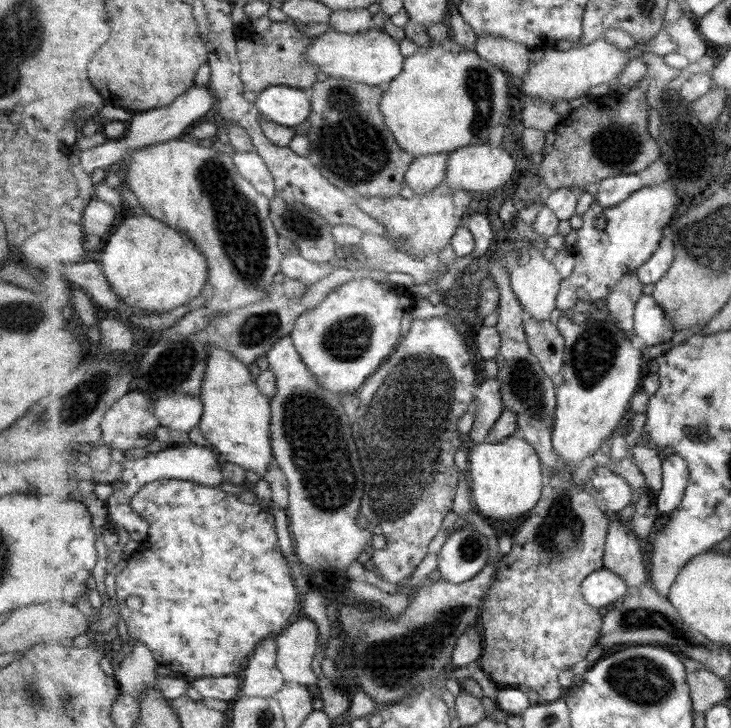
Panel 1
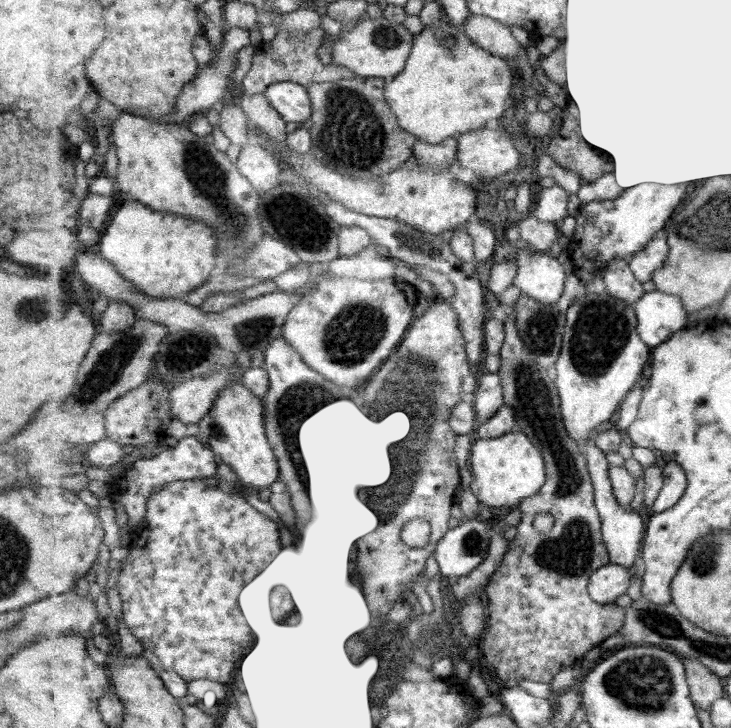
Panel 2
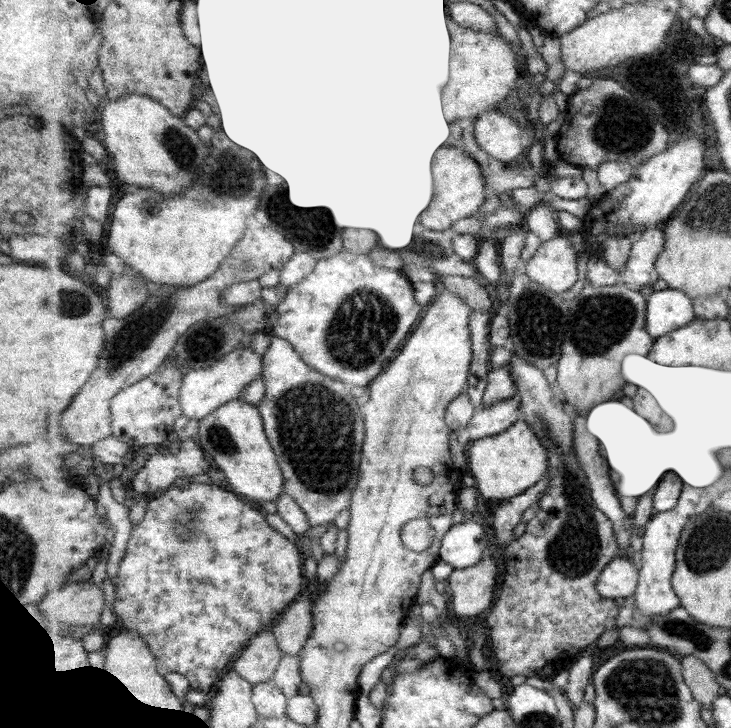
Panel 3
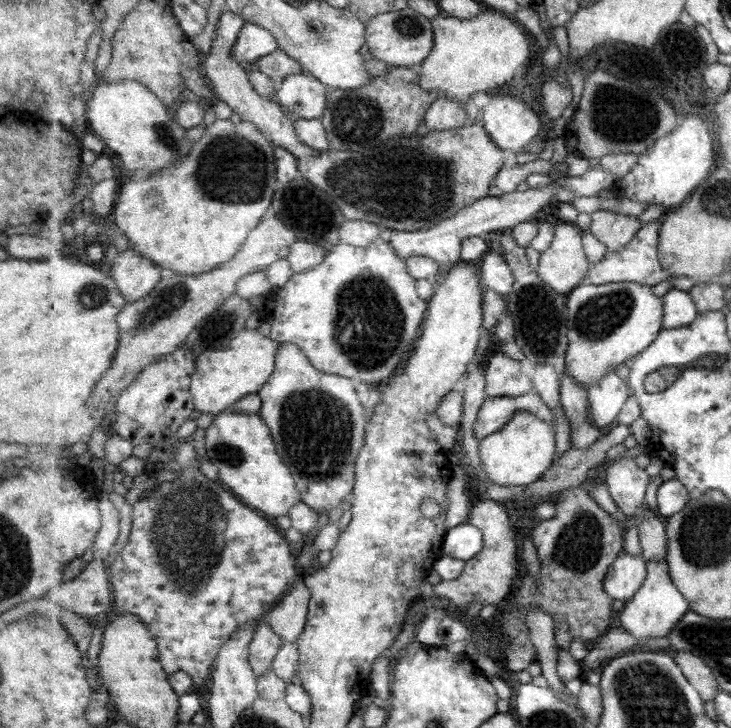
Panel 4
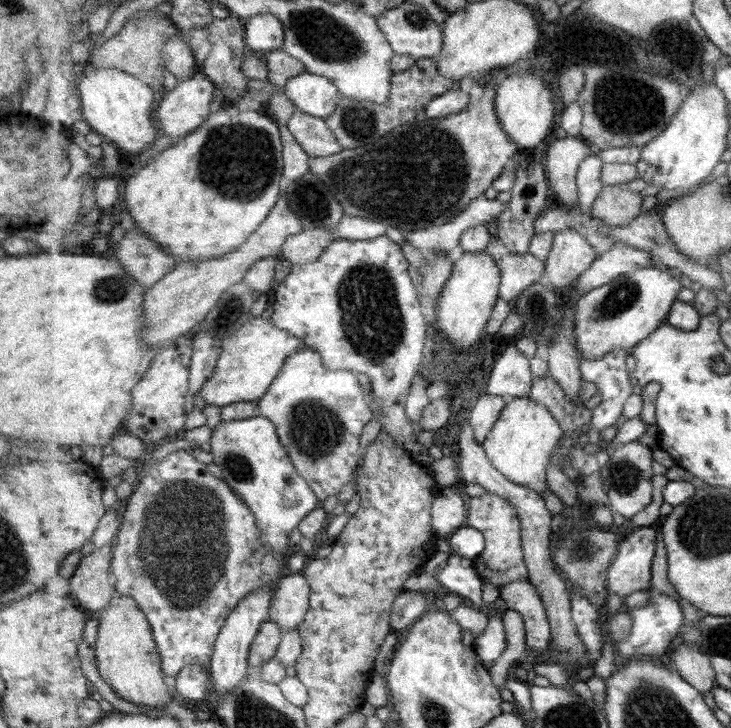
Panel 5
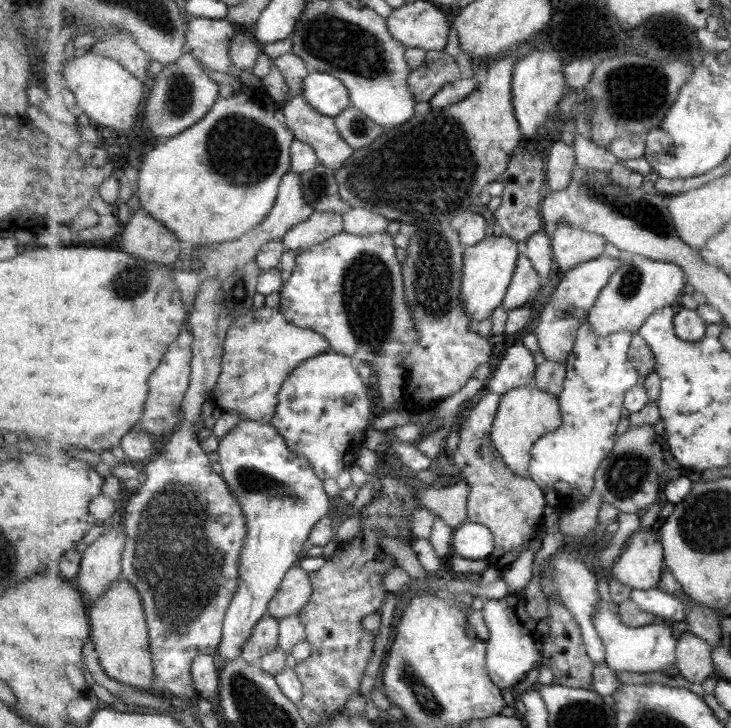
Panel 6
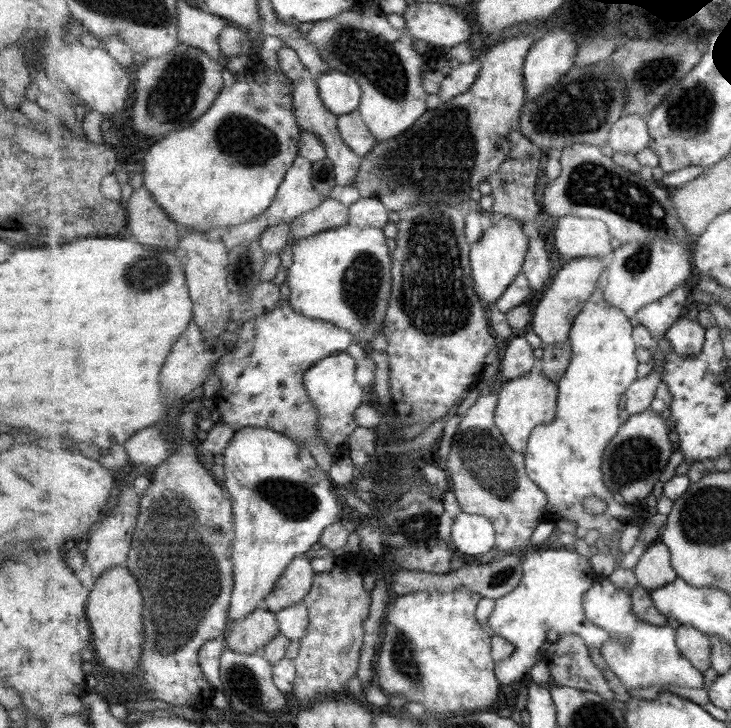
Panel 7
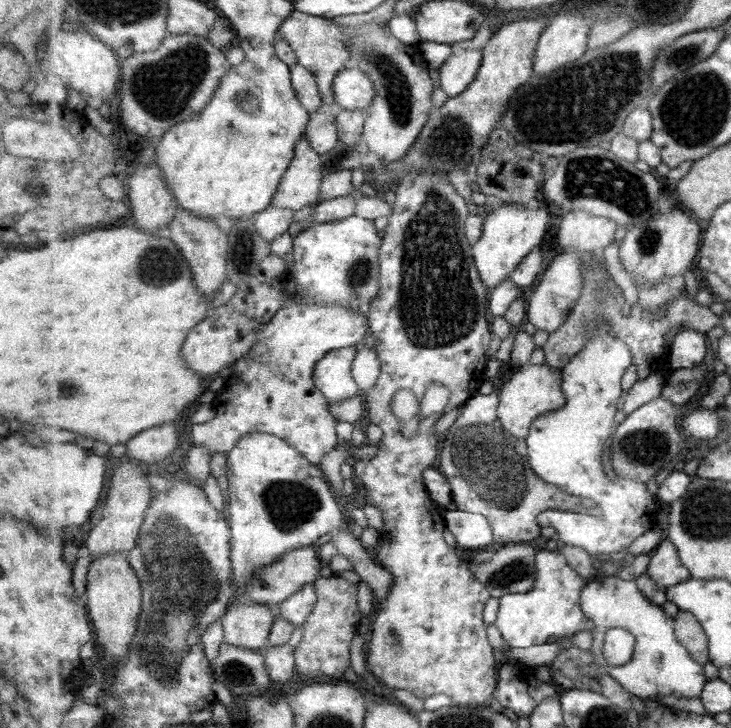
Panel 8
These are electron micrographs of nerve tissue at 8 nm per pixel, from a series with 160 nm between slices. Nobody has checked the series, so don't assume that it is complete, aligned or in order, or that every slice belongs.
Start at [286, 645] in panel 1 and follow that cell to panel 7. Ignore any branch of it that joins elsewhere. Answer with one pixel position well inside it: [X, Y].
[295, 586]

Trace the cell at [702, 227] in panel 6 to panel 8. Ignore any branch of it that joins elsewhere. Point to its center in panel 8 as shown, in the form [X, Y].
[730, 173]

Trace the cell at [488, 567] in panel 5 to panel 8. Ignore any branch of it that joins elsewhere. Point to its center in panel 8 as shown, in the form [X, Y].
[490, 472]

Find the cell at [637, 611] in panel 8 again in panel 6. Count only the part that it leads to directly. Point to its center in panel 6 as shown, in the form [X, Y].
[653, 648]

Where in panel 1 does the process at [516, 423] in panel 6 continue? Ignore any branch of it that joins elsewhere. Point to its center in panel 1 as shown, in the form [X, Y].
[507, 480]

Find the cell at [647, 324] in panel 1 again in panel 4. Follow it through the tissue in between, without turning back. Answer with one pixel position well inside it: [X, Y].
[679, 310]

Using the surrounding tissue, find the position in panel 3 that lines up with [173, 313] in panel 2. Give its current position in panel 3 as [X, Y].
[173, 313]

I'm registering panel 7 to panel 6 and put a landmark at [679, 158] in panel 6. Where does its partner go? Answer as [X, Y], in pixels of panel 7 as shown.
[679, 158]

